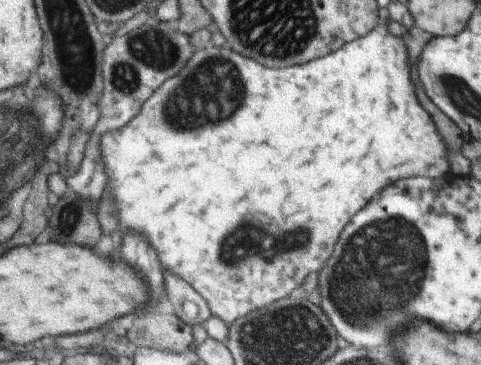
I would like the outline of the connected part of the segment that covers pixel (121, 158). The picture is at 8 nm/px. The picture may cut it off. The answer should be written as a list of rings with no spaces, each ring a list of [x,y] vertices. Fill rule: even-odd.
[[[386,24],[376,27],[361,39],[346,43],[344,47],[324,55],[323,58],[291,68],[265,68],[226,45],[217,48],[208,44],[203,50],[193,53],[176,76],[165,80],[165,84],[147,100],[135,119],[125,127],[109,129],[100,136],[98,148],[106,173],[104,182],[106,189],[113,195],[113,215],[118,221],[117,227],[121,237],[124,239],[130,233],[141,232],[147,238],[147,242],[157,250],[161,268],[165,272],[171,270],[171,274],[185,280],[193,290],[203,288],[195,292],[207,302],[211,316],[223,322],[225,328],[231,325],[235,318],[245,316],[251,310],[265,308],[279,298],[289,297],[291,290],[293,294],[298,292],[295,288],[305,280],[307,274],[324,267],[325,260],[335,251],[333,244],[343,226],[351,220],[355,212],[359,212],[371,200],[371,196],[379,188],[385,188],[395,180],[409,176],[435,179],[447,174],[445,146],[441,138],[435,134],[433,122],[429,124],[425,110],[417,104],[413,96],[413,84],[409,82],[405,66],[403,42],[401,38],[387,34],[385,27]]]

